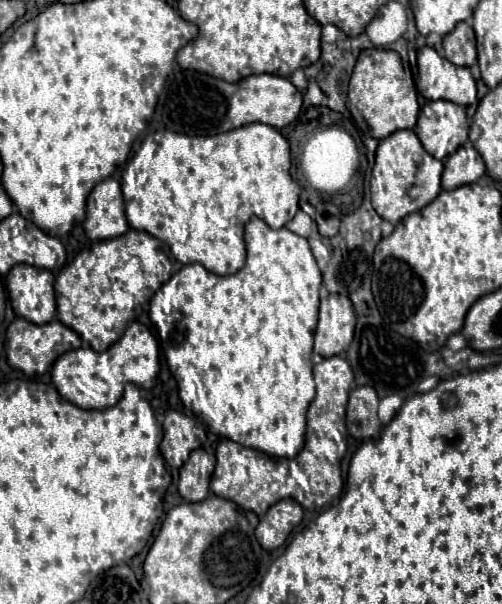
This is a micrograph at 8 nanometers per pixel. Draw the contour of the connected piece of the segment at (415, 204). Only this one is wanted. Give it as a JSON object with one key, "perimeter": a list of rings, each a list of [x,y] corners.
{"perimeter":[[[398,130],[388,138],[380,140],[370,180],[374,210],[392,224],[398,224],[404,216],[422,210],[440,194],[442,168],[442,162],[432,158],[422,148],[420,140],[412,130]]]}

